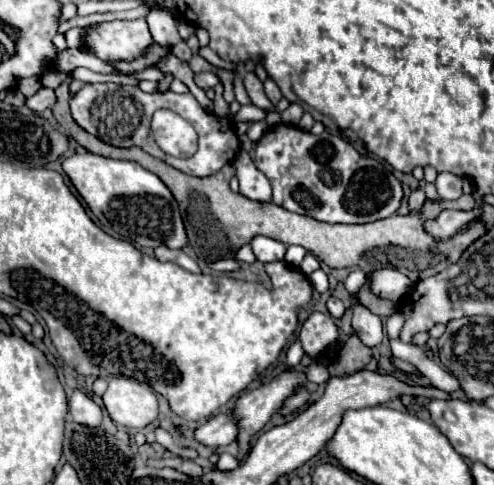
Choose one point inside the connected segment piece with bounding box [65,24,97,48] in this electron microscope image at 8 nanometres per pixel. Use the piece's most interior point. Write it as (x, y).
(74, 37)

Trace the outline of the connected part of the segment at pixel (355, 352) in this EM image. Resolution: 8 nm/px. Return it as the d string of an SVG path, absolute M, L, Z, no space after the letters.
M349 336L349 340L339 350L339 356L333 364L329 364L331 376L345 376L363 370L371 362L371 348L365 346L357 336Z

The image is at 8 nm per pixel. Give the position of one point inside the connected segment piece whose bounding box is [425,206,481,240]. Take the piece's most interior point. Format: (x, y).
(449, 221)

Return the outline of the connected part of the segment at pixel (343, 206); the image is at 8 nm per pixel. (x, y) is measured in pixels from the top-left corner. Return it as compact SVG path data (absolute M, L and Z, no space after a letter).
M273 126L265 132L265 136L257 142L255 148L255 166L269 178L273 186L273 202L291 212L311 216L329 224L365 224L381 218L389 218L397 214L403 188L399 180L391 174L391 168L383 160L375 160L373 156L359 154L343 136L323 132L319 136L293 128L293 126Z

